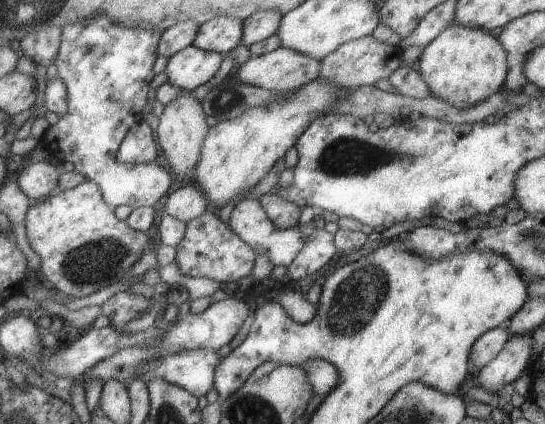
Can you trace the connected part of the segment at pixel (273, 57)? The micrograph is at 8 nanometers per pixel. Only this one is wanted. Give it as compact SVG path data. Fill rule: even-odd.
M279 46L264 55L251 57L244 65L240 65L236 81L242 85L251 85L272 91L292 92L318 78L320 65L322 63L318 59L312 59L308 55L302 55L302 53L296 53L296 51Z

